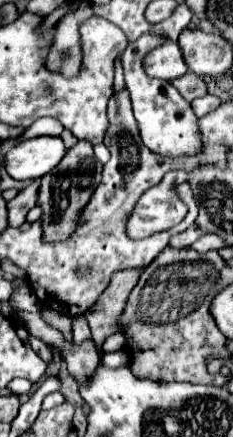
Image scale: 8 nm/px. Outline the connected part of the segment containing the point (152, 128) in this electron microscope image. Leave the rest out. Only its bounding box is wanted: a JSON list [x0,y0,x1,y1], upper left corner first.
[122,37,204,159]

